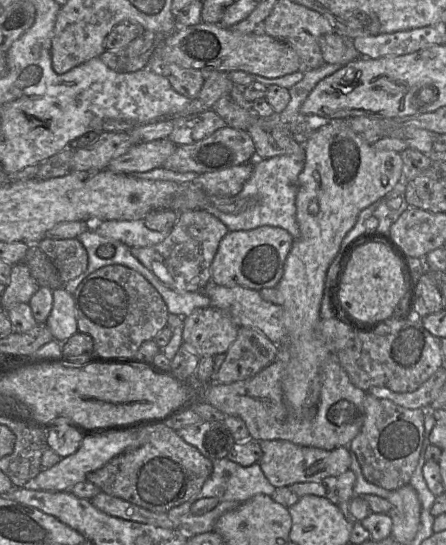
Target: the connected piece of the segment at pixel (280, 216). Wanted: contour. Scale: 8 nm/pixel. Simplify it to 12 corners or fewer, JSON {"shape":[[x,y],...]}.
{"shape":[[281,155],[254,164],[237,214],[206,211],[229,231],[280,227],[294,239],[305,162]]}

